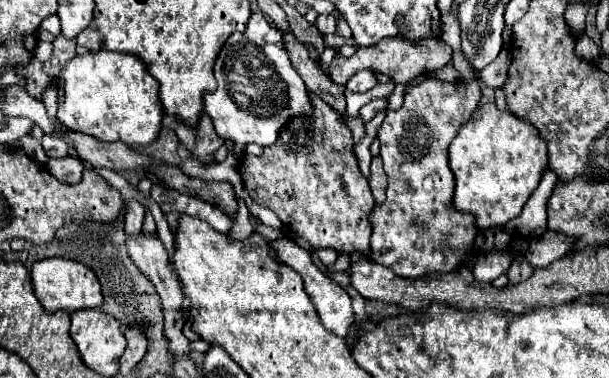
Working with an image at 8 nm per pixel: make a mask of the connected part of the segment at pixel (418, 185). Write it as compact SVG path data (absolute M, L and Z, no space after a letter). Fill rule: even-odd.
M433 72L425 74L421 84L413 84L403 98L403 108L397 112L387 112L383 124L377 130L377 138L381 142L381 158L385 166L385 174L389 180L387 200L381 206L375 206L369 220L373 224L371 236L371 260L393 270L401 278L421 278L429 272L447 274L457 270L463 264L467 248L473 246L475 240L475 218L471 214L463 214L453 208L453 190L455 178L447 162L447 146L451 138L455 138L459 126L471 118L471 112L477 108L481 98L481 88L477 80L447 84L433 76ZM395 242L423 242L423 246L395 246Z

